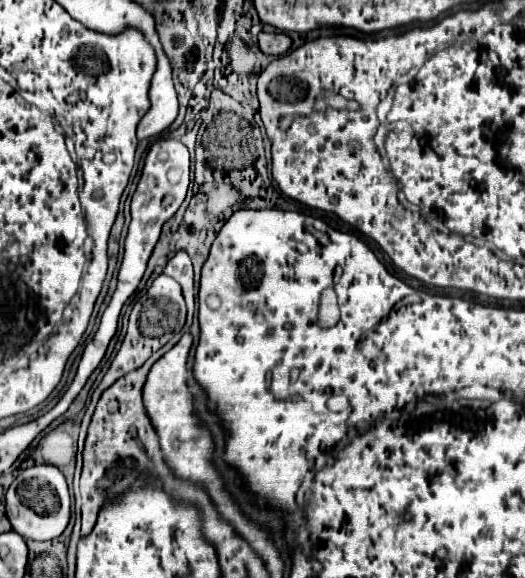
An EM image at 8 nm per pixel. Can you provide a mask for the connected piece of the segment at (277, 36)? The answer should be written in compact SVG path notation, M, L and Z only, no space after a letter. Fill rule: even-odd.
M260 32L260 36L258 36L258 48L264 54L270 54L270 56L286 54L290 44L292 44L292 40L286 34L282 34L282 32L274 32L274 34Z

